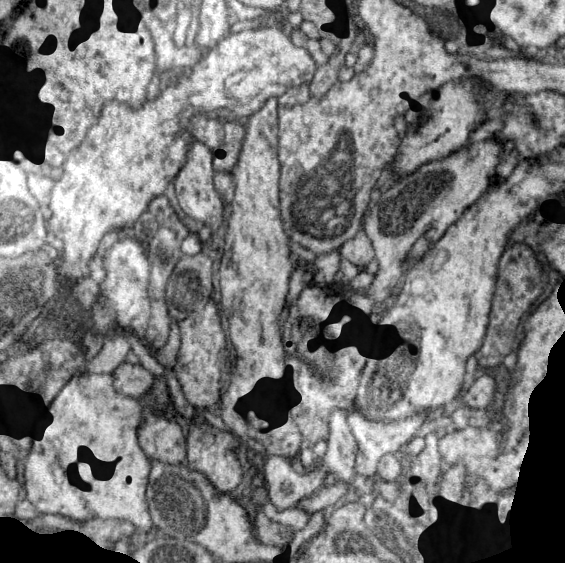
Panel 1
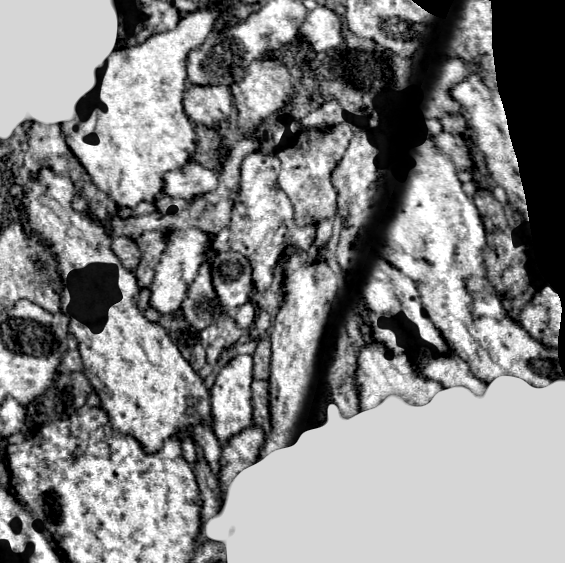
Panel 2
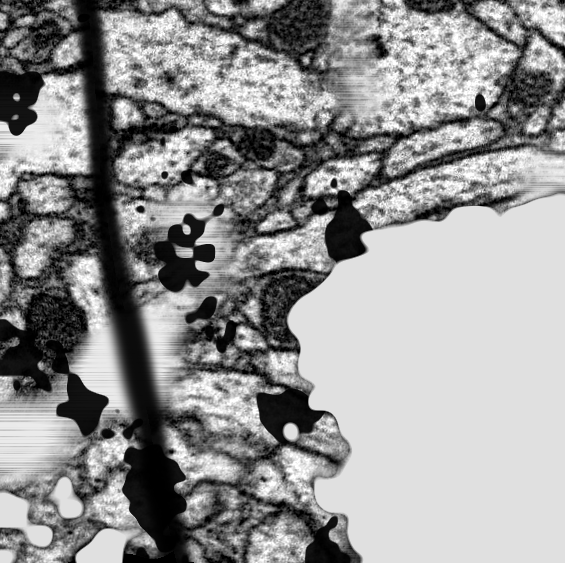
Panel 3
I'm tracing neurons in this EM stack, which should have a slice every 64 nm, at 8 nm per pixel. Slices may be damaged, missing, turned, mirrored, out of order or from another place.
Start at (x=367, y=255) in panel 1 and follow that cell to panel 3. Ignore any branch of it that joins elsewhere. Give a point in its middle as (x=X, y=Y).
(x=249, y=340)

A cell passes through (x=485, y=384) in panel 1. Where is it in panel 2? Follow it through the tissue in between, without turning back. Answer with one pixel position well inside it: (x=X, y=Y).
(x=452, y=145)

